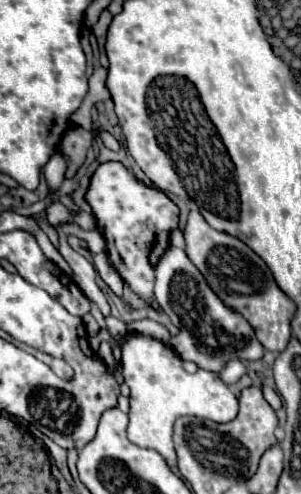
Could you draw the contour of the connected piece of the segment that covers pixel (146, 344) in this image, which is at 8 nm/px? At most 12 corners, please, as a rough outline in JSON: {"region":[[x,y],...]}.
{"region":[[169,344],[121,348],[127,438],[177,474],[175,420],[219,424],[237,398],[215,372],[185,372]]}

